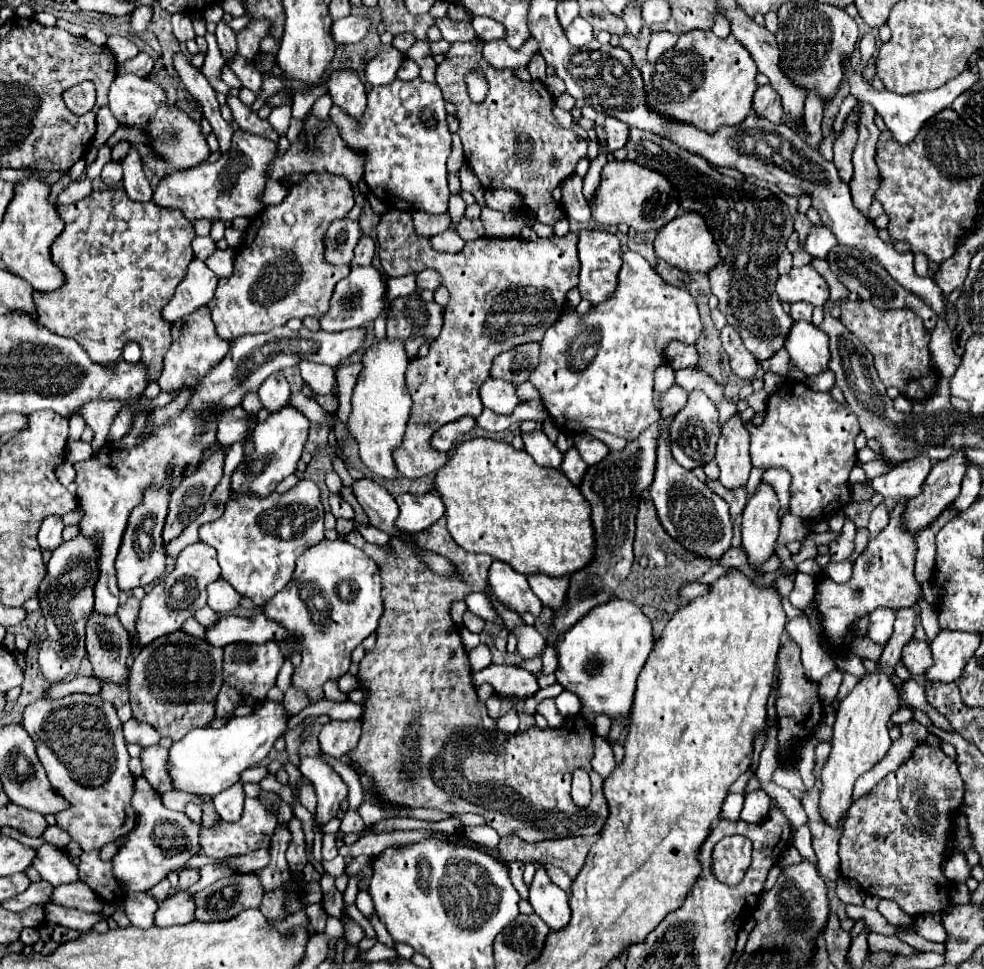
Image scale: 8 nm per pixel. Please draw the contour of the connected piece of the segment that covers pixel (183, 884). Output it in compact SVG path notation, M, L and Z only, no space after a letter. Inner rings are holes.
M184 868L184 870L180 872L180 888L188 888L188 886L196 884L196 882L198 882L198 878L200 878L198 870L190 870L190 868Z

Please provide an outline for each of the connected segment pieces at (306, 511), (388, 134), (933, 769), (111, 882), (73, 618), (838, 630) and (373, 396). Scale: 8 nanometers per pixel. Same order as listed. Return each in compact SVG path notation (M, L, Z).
M300 480L294 488L284 494L272 492L264 498L232 498L226 504L226 512L222 518L210 524L200 526L200 540L208 546L216 548L218 562L222 568L222 578L228 580L242 596L250 598L256 606L264 606L276 592L280 592L292 578L296 558L318 544L324 538L324 508L320 502L320 490L312 480Z
M420 76L414 80L392 80L386 86L376 86L368 92L368 106L360 118L348 116L338 106L330 108L330 118L338 126L344 142L350 142L350 150L356 150L366 158L364 180L370 192L382 200L388 208L396 210L424 210L430 214L442 214L448 210L448 170L446 160L452 148L452 134L448 130L448 114L444 108L442 90L436 82L424 82Z
M918 744L896 772L850 806L840 836L840 872L856 880L866 894L894 900L910 916L948 908L952 882L944 878L942 862L952 814L962 796L964 782L956 762L934 744Z
M70 694L58 700L36 700L26 706L22 726L36 742L38 758L54 790L70 804L68 810L54 814L56 824L82 846L80 880L86 882L104 902L122 898L120 884L112 874L112 864L102 862L98 852L104 844L126 836L136 822L130 806L134 778L128 770L128 750L122 738L122 722L110 702L90 694Z
M78 534L76 538L62 542L48 560L48 574L40 584L40 608L46 618L46 634L48 638L40 646L38 664L42 670L42 676L48 682L60 682L68 674L74 674L80 668L80 662L86 656L84 648L84 628L86 622L94 610L94 586L98 578L98 566L96 566L98 550L96 542L92 538L84 538L84 534Z
M902 500L890 514L890 524L886 530L868 542L868 548L856 558L852 578L846 584L836 584L830 578L822 578L816 584L816 608L822 614L822 626L828 644L834 650L846 648L846 632L852 622L876 608L898 610L902 606L914 606L920 596L920 584L914 578L914 554L916 554L916 534L908 534L902 526L902 510L906 500Z
M374 340L372 346L362 354L362 372L358 376L354 396L352 396L352 414L350 414L350 434L358 440L362 462L382 478L396 478L398 470L392 460L392 450L400 446L400 440L406 430L410 416L412 400L404 382L404 372L408 366L408 356L402 342L396 340Z

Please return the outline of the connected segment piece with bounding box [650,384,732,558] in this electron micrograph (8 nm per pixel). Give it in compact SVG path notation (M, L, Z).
M672 384L666 392L660 394L662 436L656 448L658 460L656 460L654 482L650 486L650 496L656 504L658 518L670 536L674 536L682 546L686 546L688 550L704 558L720 558L730 548L730 540L732 540L732 520L728 514L730 506L724 498L720 498L706 484L702 484L690 470L684 470L670 452L670 424L676 412L684 408L686 400L688 400L688 392L678 384Z

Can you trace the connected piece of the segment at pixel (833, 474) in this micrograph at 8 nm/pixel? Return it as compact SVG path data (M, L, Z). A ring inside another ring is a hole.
M786 380L770 394L760 426L744 422L750 430L752 466L782 466L792 476L790 512L804 520L818 520L850 502L848 474L856 464L854 438L860 434L856 414L836 402L830 392L814 392L804 382Z

